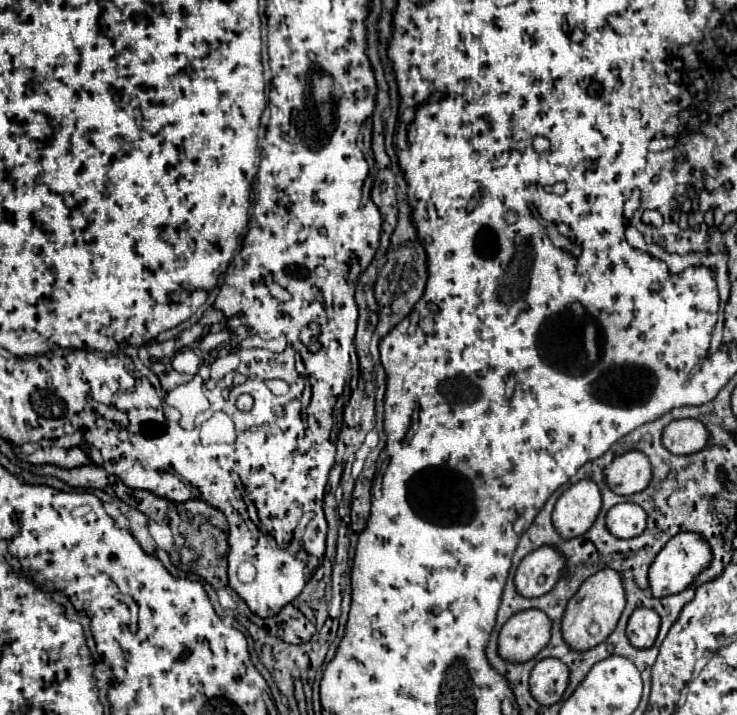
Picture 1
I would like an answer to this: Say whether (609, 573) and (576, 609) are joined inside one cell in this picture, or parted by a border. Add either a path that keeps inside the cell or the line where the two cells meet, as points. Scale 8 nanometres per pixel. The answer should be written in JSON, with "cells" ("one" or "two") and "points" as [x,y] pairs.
{"cells":"one","points":[[579,609]]}

